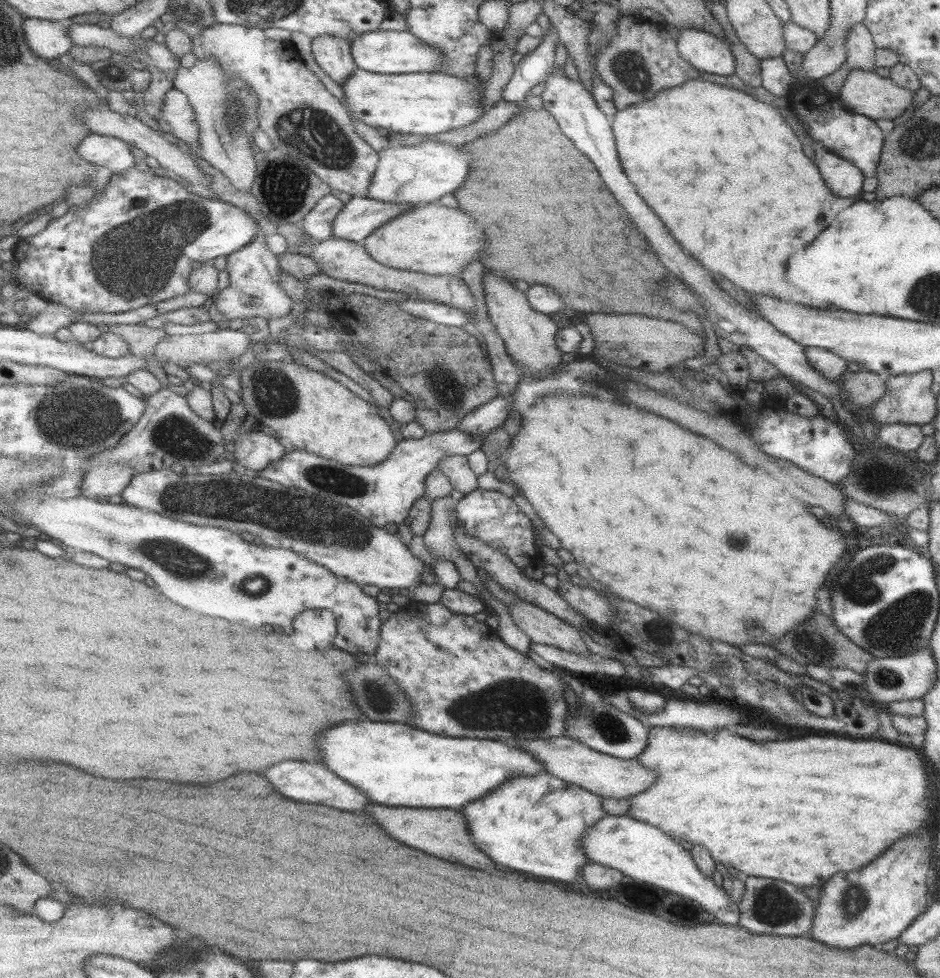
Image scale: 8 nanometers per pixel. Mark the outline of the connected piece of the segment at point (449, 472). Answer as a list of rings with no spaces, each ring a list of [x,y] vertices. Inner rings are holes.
[[[465,455],[446,456],[444,461],[438,464],[438,469],[450,478],[456,490],[465,495],[479,488],[479,478]]]

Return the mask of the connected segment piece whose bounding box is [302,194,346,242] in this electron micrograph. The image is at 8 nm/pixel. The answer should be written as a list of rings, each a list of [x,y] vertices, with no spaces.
[[[328,194],[304,218],[304,231],[317,240],[325,241],[334,236],[335,217],[345,208],[346,203],[337,196]]]

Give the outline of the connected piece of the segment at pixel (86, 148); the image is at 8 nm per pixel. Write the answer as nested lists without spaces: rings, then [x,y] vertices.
[[[91,134],[81,142],[77,152],[93,165],[107,168],[112,176],[123,174],[135,166],[131,144],[114,136]]]

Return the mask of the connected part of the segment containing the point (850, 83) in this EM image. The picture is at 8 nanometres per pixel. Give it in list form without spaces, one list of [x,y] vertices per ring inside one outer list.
[[[861,69],[850,70],[836,95],[837,100],[851,112],[866,116],[871,120],[891,121],[911,108],[913,96],[914,92],[896,85],[889,77],[877,76],[872,71]]]

